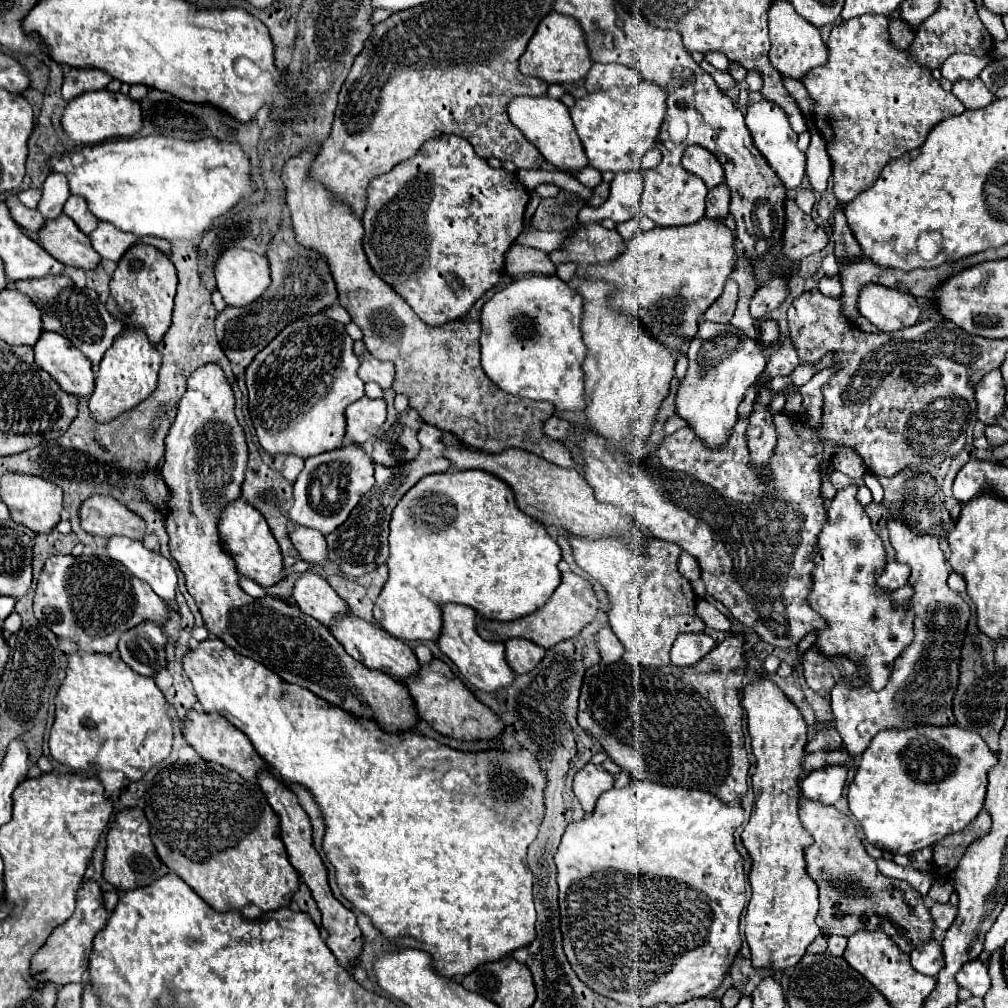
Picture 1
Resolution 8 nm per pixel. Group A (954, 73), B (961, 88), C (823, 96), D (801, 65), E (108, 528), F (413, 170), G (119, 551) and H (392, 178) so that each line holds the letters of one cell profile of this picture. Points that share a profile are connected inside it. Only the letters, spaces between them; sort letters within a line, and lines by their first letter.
A
B
C
D
E
F H
G

